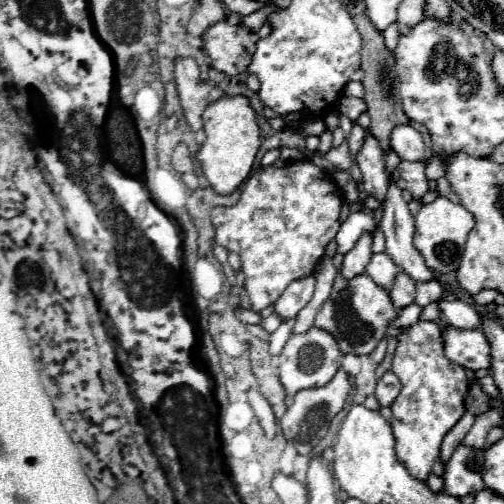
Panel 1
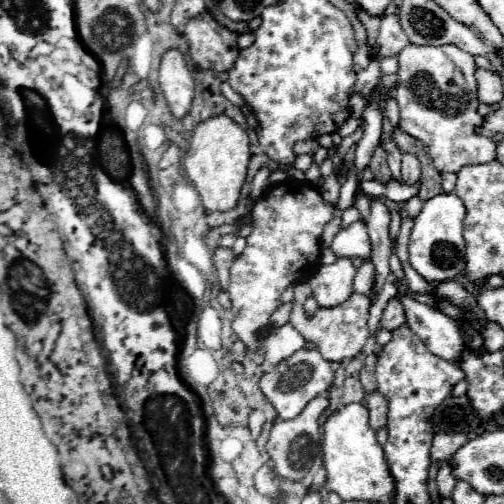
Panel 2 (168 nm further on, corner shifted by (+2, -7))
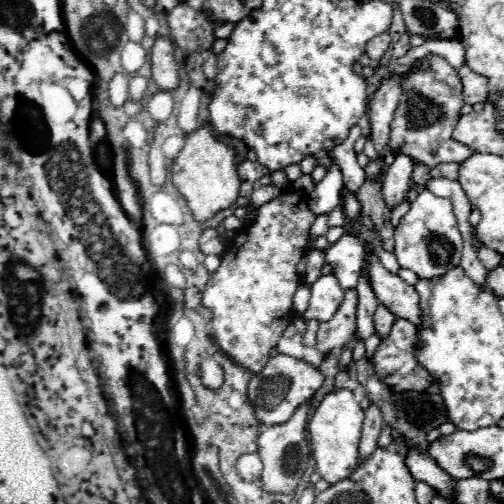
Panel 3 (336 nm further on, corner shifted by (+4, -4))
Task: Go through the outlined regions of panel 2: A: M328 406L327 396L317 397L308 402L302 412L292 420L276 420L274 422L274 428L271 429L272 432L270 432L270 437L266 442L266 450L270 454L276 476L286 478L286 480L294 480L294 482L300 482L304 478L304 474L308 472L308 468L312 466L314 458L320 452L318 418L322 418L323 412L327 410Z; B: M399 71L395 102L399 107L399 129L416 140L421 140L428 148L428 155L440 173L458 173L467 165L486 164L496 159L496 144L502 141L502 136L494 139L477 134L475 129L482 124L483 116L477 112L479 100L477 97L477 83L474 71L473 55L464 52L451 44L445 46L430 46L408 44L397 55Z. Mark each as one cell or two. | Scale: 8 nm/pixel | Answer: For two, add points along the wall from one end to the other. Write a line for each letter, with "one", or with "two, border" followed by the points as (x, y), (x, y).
A: one
B: one

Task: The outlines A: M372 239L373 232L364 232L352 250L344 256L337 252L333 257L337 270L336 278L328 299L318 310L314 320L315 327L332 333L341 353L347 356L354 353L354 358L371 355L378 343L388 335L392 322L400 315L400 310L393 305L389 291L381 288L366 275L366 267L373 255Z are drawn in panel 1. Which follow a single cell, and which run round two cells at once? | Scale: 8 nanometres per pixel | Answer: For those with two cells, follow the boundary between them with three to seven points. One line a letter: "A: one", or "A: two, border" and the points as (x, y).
A: two, border (343, 256), (343, 260), (340, 263), (340, 272), (347, 279), (362, 274), (364, 271)

